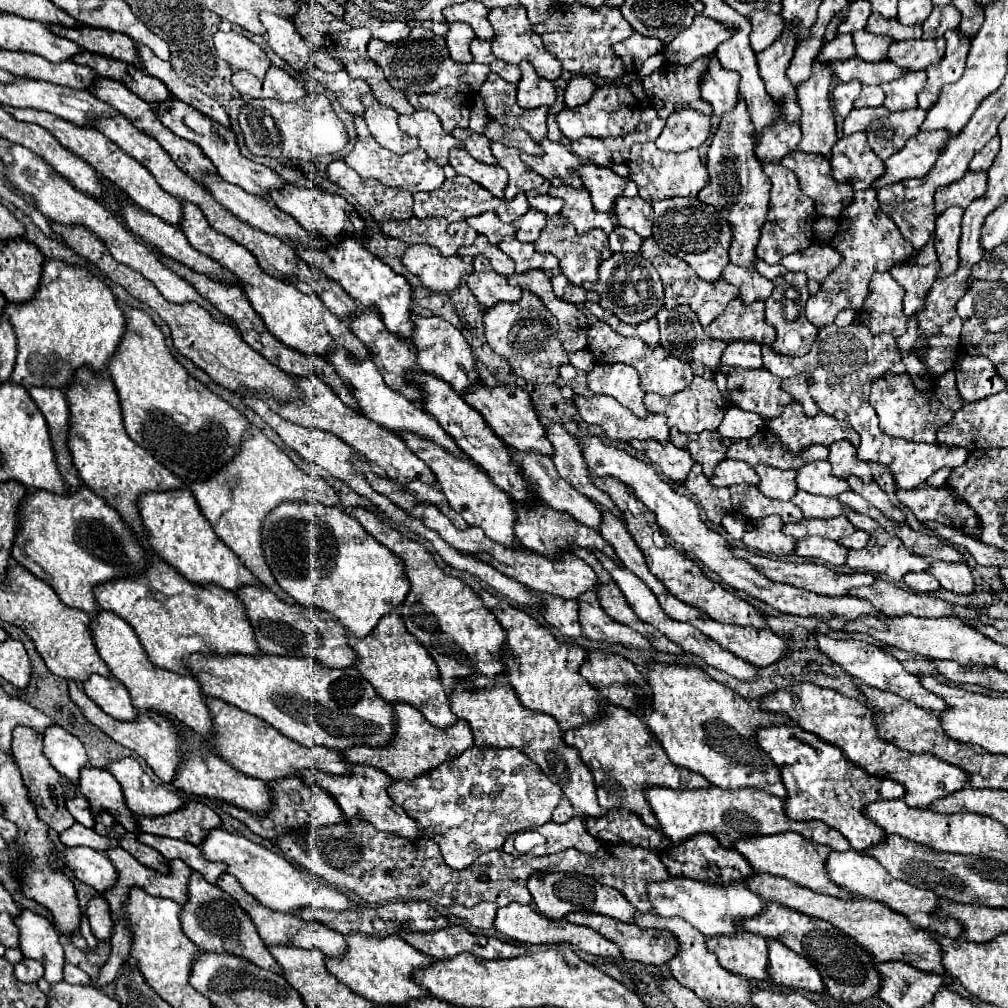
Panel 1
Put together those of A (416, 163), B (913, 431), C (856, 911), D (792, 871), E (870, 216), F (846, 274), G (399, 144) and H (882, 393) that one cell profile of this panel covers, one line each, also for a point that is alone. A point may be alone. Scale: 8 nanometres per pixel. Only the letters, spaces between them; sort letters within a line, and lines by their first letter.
A
B H
C
D
E F
G

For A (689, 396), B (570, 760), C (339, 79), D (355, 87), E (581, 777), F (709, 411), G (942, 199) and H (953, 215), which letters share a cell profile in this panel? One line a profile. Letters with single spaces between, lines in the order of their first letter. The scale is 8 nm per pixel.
A F
B E
C D
G
H

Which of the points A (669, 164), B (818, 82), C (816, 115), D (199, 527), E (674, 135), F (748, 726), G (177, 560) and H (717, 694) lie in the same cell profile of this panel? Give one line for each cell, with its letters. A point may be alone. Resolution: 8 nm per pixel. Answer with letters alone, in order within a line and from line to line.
A
B C
D G
E
F H

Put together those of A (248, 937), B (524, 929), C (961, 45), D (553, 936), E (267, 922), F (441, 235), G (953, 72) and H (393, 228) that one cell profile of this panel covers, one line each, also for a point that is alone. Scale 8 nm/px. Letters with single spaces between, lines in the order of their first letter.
A
B D
C G
E
F H

